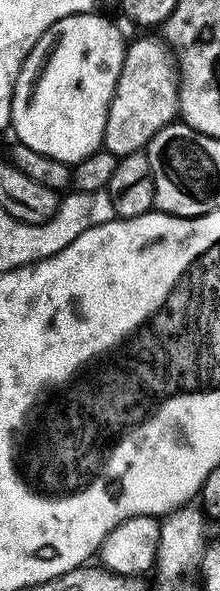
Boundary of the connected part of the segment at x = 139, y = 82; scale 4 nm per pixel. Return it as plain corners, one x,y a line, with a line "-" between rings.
131,39
127,43
120,78
106,115
102,139
105,151
119,158
143,151
165,124
175,123
179,115
175,72
171,55
161,41

